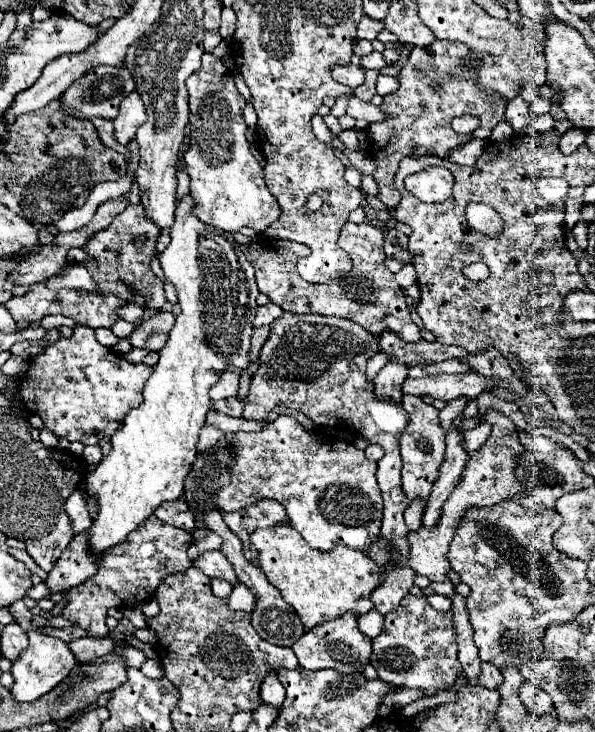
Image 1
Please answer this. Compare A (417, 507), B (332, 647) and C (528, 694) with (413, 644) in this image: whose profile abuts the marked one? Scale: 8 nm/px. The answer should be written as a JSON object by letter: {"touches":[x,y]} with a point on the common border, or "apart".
{"A":"apart","B":{"touches":[371,650]},"C":"apart"}

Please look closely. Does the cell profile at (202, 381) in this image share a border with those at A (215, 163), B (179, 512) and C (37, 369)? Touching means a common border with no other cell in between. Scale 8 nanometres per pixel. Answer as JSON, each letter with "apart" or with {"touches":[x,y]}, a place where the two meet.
{"A":{"touches":[203,221]},"B":{"touches":[166,502]},"C":{"touches":[142,400]}}

